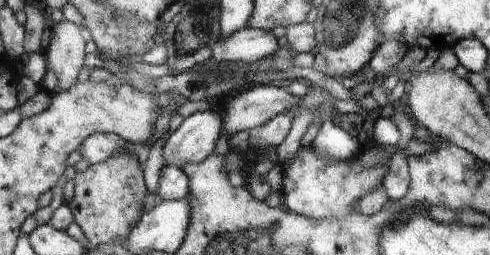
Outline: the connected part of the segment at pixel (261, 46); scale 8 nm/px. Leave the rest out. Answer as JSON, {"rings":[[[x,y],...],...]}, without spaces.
{"rings":[[[249,26],[233,36],[222,36],[213,48],[212,58],[218,62],[235,61],[250,64],[273,56],[278,48],[278,40],[271,31]]]}

